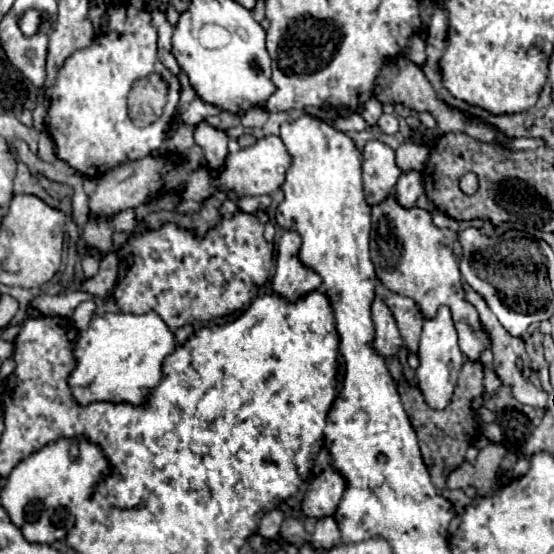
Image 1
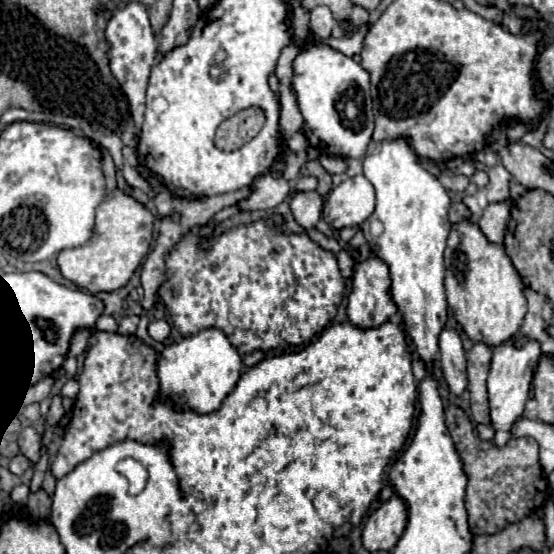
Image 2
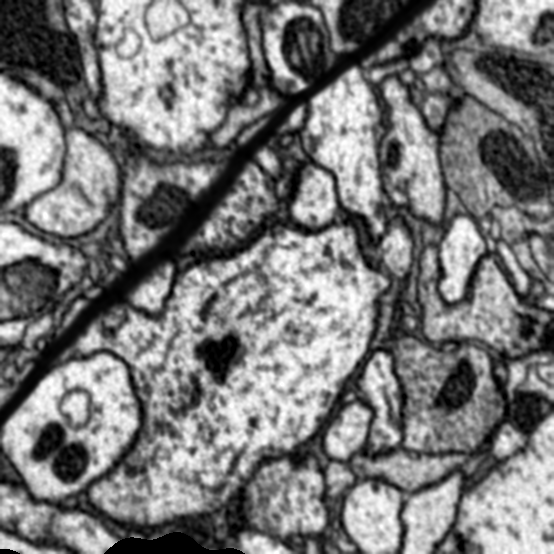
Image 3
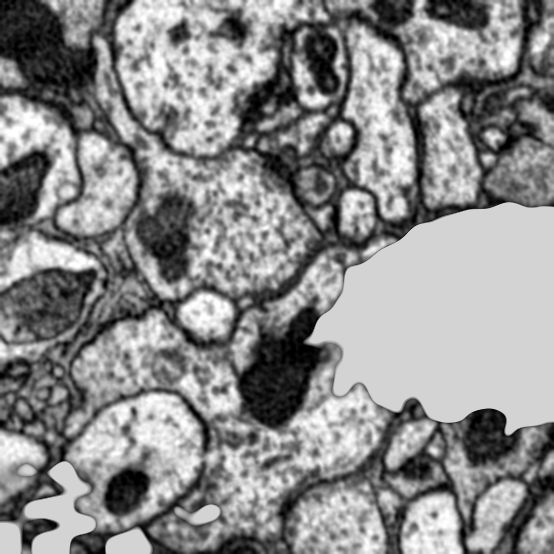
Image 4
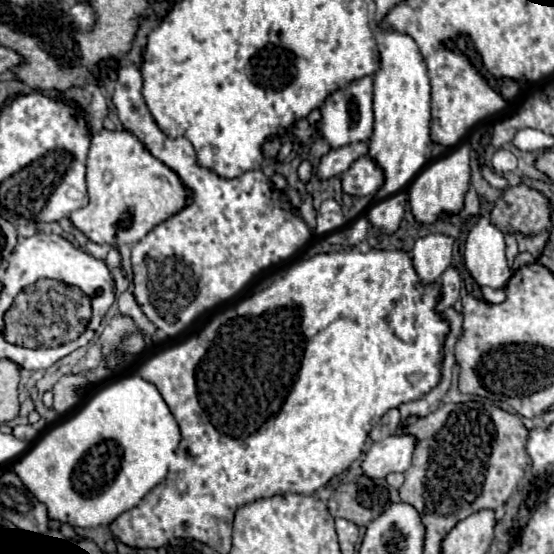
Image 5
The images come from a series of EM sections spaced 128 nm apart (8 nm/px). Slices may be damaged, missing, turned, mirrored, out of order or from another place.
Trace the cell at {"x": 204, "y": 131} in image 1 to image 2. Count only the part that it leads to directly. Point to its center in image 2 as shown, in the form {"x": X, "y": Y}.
{"x": 306, "y": 208}

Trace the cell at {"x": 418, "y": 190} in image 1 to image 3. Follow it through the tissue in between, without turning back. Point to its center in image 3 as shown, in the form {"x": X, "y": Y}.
{"x": 435, "y": 109}

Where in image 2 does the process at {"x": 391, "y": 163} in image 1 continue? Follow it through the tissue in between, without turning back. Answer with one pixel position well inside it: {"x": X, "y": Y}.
{"x": 459, "y": 211}

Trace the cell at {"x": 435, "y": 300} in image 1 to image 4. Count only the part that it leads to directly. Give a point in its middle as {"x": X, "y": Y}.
{"x": 451, "y": 177}

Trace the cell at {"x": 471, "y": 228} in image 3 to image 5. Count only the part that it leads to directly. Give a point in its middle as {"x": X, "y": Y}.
{"x": 485, "y": 249}

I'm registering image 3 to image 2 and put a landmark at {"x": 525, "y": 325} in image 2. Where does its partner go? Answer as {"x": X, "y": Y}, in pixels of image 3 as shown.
{"x": 463, "y": 233}

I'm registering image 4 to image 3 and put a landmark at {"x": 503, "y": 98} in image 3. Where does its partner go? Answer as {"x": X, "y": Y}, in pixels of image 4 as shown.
{"x": 545, "y": 128}

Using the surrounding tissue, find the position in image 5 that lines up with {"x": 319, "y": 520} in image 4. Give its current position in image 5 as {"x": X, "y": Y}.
{"x": 271, "y": 539}

